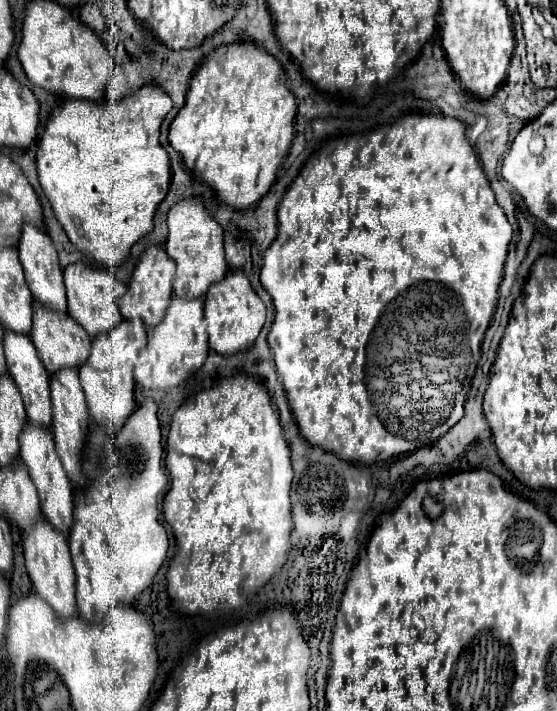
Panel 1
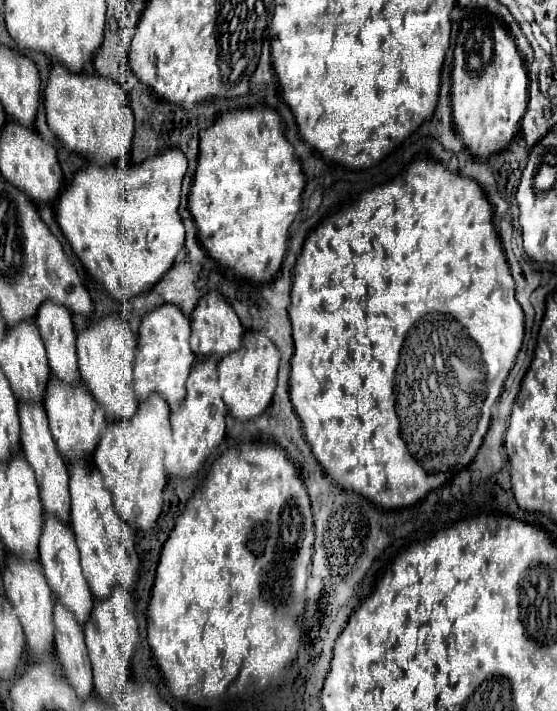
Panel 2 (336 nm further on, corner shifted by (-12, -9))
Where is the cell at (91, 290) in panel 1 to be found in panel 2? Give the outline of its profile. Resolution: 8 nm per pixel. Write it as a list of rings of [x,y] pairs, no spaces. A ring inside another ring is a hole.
[[[108,315],[102,321],[78,333],[78,365],[82,383],[94,395],[98,405],[104,409],[108,421],[128,423],[138,409],[136,395],[132,391],[134,357],[136,357],[136,337],[128,331],[126,323],[118,315]]]

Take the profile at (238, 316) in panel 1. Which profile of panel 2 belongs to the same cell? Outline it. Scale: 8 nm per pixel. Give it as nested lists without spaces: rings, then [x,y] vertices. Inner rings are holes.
[[[246,333],[240,351],[230,353],[218,363],[222,401],[226,403],[228,413],[236,421],[250,421],[254,417],[260,417],[260,413],[268,409],[272,393],[276,389],[278,361],[280,361],[280,351],[264,333]]]

